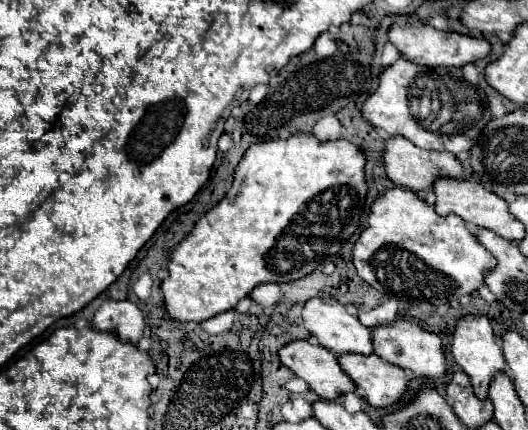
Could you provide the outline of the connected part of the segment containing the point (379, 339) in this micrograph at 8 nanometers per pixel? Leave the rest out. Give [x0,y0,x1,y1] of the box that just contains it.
[371,321,447,379]

